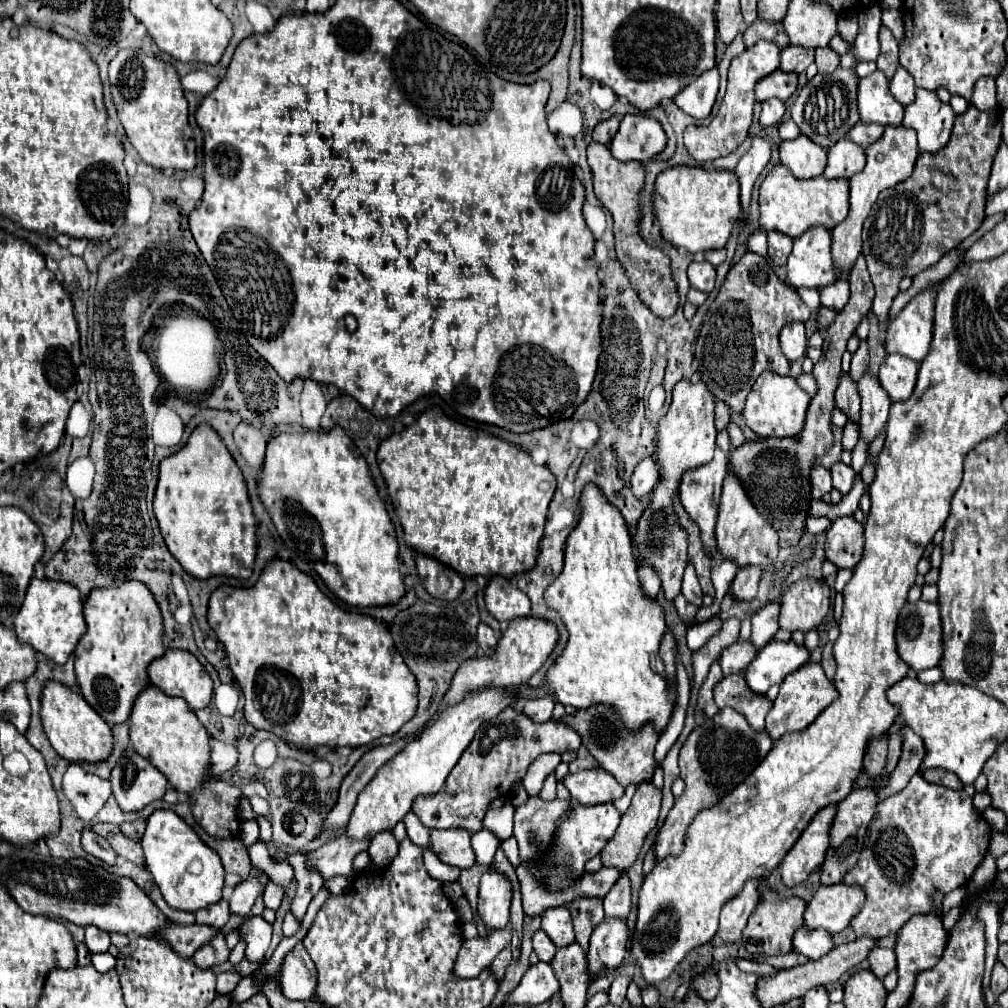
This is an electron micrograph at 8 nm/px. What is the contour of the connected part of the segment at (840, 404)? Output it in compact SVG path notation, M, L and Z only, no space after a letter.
M842 375L834 399L836 399L836 407L848 417L848 421L860 427L860 395L856 391L856 383L848 375Z

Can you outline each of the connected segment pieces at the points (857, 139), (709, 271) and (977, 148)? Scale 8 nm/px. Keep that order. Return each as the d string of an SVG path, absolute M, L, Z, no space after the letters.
M858 123L856 127L852 127L852 131L848 133L848 137L854 141L854 143L858 143L860 147L868 147L868 145L872 145L874 141L878 141L880 137L882 137L882 133L884 133L884 127L880 127L880 125L876 125L876 123Z
M698 259L688 267L688 279L694 289L710 293L714 289L714 277L716 277L716 269L708 261Z
M968 107L964 115L956 117L952 137L944 149L936 155L920 153L912 175L896 185L886 189L878 195L878 201L872 205L870 217L864 221L862 231L862 255L866 257L866 265L876 289L872 313L880 325L880 343L886 343L886 327L888 327L888 313L892 307L894 297L898 295L898 283L902 277L918 275L920 271L936 265L948 251L960 245L966 237L970 237L980 223L984 221L984 203L986 203L986 185L988 175L992 169L992 161L996 155L996 147L1002 135L1002 111L978 111L976 107Z

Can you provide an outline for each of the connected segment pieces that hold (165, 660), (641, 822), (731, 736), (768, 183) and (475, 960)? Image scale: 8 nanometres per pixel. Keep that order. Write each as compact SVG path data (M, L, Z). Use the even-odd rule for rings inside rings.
M168 649L148 667L150 683L170 697L182 697L190 709L204 709L212 699L212 679L188 651Z
M644 781L638 787L638 791L634 793L628 811L622 815L622 823L620 823L616 835L600 851L604 867L614 867L618 871L626 871L626 869L630 869L634 865L634 861L640 855L640 849L644 845L646 835L656 827L656 819L658 819L658 813L660 813L660 803L662 803L662 793L650 781Z
M724 707L712 719L698 725L680 749L678 765L680 765L680 777L684 779L686 785L684 793L676 797L662 825L662 831L658 833L656 841L658 859L662 859L664 855L676 855L676 851L684 847L684 831L692 815L696 815L700 807L710 807L716 799L720 799L720 795L726 795L728 791L732 791L732 787L736 787L736 783L744 781L756 769L756 765L766 757L772 745L774 741L766 733L766 729L754 731L748 725L746 717L734 711L732 707Z
M776 165L760 187L760 225L764 231L768 231L770 259L776 265L784 265L792 251L794 239L800 237L808 227L822 225L832 229L842 223L848 215L848 191L848 179L826 179L824 175L814 179L796 179L784 165Z
M508 927L504 929L492 929L482 937L466 939L456 961L456 977L466 979L466 977L476 977L480 969L488 967L494 957L510 943L512 931Z

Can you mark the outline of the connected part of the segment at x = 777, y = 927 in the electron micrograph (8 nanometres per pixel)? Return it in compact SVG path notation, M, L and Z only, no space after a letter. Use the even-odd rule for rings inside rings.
M762 883L760 903L756 907L756 913L752 913L752 919L748 921L744 935L742 935L744 947L752 955L766 955L766 957L786 955L786 953L794 951L792 937L794 937L796 929L800 929L804 925L804 909L806 909L806 903L800 897L778 899L778 895L774 891L770 891L766 883Z

